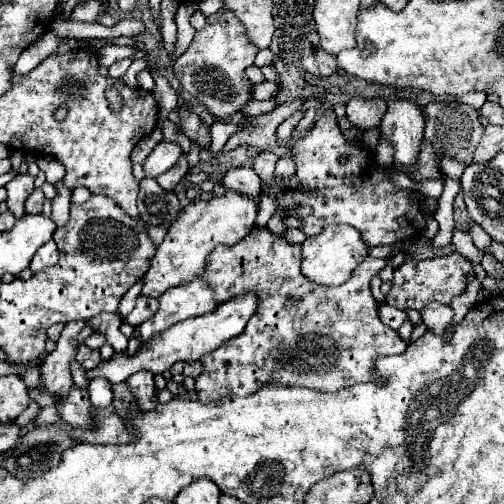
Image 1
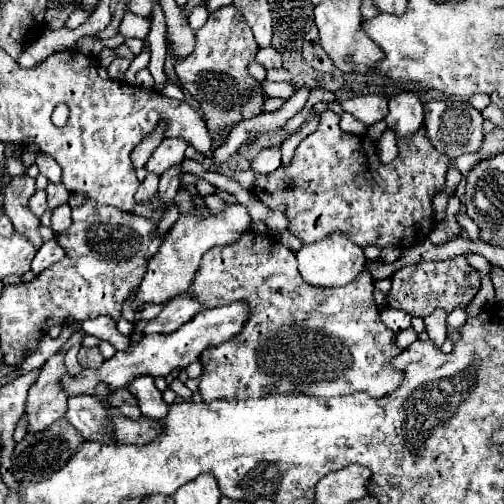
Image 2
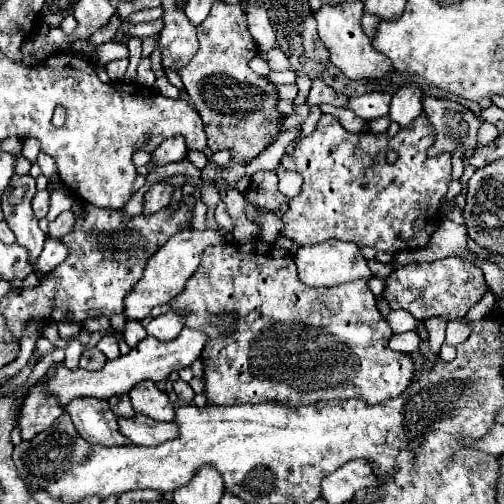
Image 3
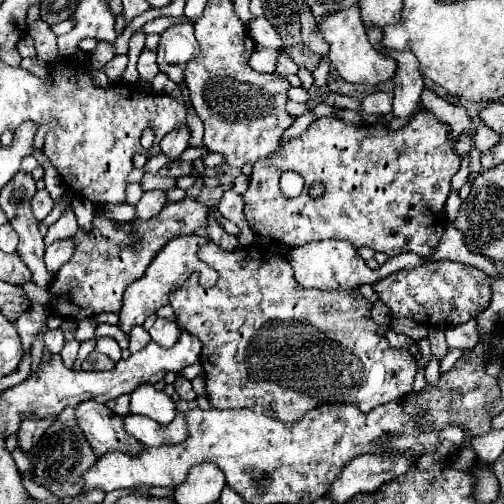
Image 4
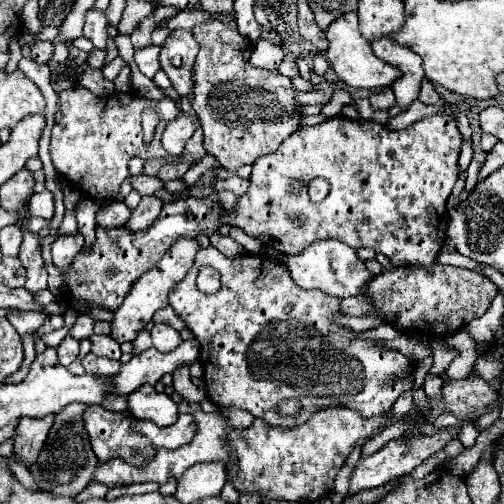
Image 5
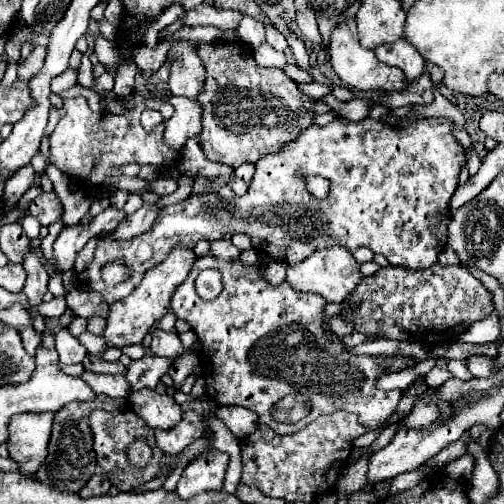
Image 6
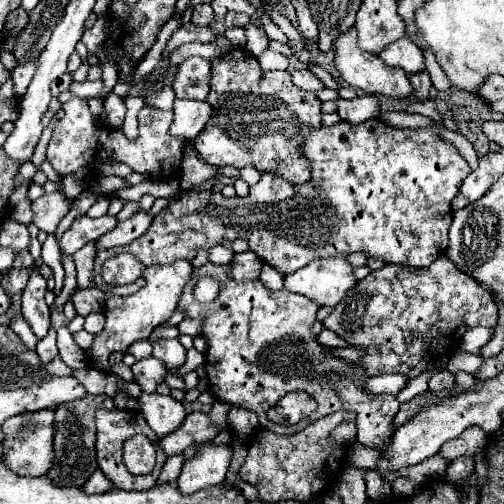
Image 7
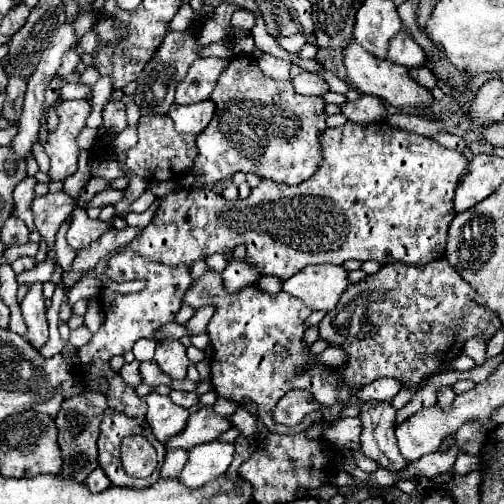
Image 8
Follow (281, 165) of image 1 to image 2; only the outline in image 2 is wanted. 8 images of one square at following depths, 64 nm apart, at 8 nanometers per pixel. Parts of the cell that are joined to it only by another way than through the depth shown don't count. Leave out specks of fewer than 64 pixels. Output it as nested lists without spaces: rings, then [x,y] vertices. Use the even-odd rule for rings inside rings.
[[[314,114],[314,116],[310,118],[310,122],[308,122],[308,124],[304,124],[298,132],[294,132],[292,136],[288,136],[288,138],[282,142],[282,166],[290,164],[290,160],[292,160],[292,156],[294,156],[294,150],[296,150],[298,142],[302,142],[308,134],[312,134],[312,132],[316,130],[318,120],[320,120],[320,116],[318,116],[318,114]]]

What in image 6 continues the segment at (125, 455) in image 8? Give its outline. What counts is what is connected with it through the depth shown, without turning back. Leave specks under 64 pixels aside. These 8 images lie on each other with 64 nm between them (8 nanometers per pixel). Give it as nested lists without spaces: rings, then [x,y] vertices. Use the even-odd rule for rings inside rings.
[[[136,440],[134,444],[128,446],[128,462],[134,468],[146,468],[150,458],[152,458],[152,448],[148,446],[146,440]]]

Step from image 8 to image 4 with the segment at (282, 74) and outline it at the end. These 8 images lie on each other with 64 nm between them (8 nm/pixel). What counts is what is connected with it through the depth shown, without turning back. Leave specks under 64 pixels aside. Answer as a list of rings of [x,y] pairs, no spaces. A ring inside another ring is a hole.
[[[256,46],[256,50],[250,56],[250,66],[258,72],[274,72],[276,70],[276,56],[280,56],[280,50]]]

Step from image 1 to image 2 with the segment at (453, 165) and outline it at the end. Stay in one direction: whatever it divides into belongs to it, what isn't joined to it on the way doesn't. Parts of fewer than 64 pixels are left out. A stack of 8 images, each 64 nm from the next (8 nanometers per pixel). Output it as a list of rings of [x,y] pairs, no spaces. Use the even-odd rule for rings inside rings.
[[[474,152],[474,154],[468,154],[468,156],[458,156],[456,160],[454,160],[454,164],[458,166],[458,170],[460,172],[468,172],[474,164],[478,164],[480,160],[484,160],[482,156],[480,156],[480,152]]]

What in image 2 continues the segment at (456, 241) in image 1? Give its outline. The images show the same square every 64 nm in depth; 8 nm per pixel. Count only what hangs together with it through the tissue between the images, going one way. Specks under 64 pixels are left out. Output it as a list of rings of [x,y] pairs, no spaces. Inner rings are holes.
[[[468,254],[466,256],[466,260],[480,272],[480,274],[484,274],[484,276],[490,276],[490,270],[492,270],[492,264],[484,258],[484,256],[480,256],[480,254]]]

